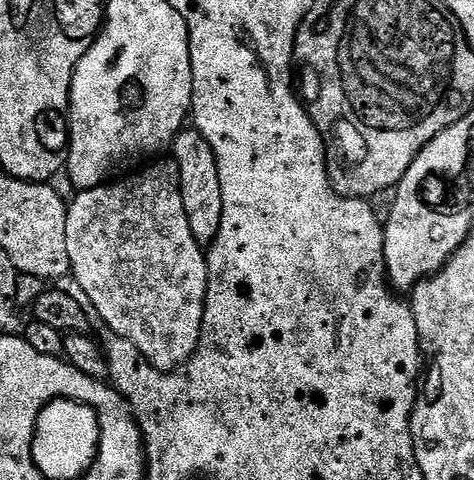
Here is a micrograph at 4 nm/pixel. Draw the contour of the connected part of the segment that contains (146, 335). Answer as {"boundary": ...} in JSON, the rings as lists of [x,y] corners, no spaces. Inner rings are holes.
{"boundary":[[[161,158],[145,167],[124,178],[106,182],[100,188],[86,188],[76,193],[66,214],[67,255],[70,273],[79,286],[83,286],[83,294],[87,294],[91,306],[95,306],[97,320],[115,334],[127,338],[152,368],[176,372],[184,368],[199,346],[209,261],[203,245],[195,242],[195,234],[191,234],[191,225],[187,223],[179,166],[171,158]]]}

